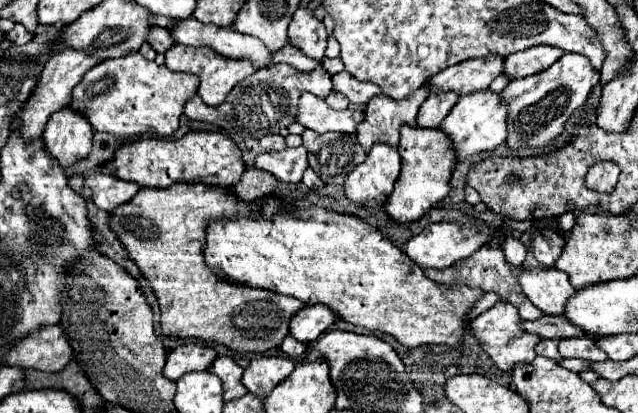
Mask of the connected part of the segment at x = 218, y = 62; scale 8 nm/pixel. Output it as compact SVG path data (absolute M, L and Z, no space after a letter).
M172 45L166 51L166 67L172 71L186 71L186 73L198 75L200 77L198 95L202 97L202 101L206 105L212 105L212 107L220 105L238 81L242 81L244 77L254 73L252 63L248 63L248 61L224 59L222 55L216 55L216 51L212 51L210 47L184 47L184 45Z

